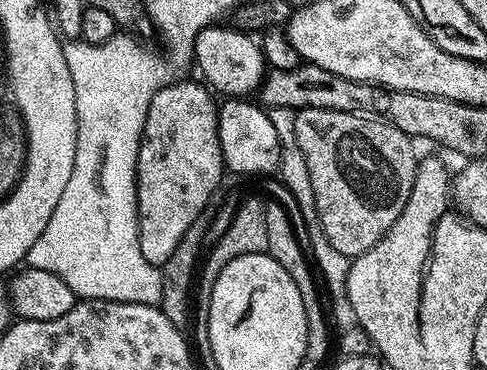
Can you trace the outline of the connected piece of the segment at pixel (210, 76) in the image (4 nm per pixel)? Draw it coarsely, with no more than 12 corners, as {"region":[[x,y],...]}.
{"region":[[220,24],[201,30],[195,66],[218,95],[260,91],[260,41]]}

